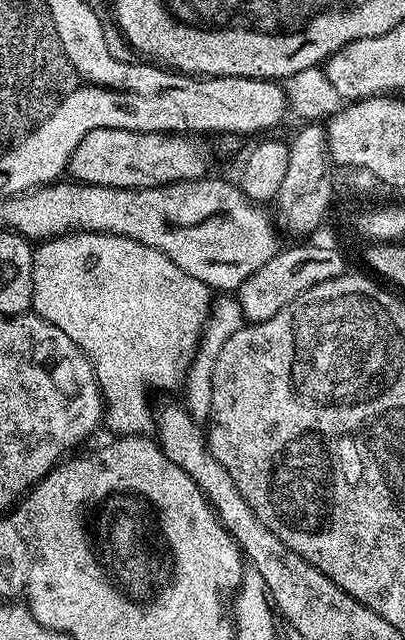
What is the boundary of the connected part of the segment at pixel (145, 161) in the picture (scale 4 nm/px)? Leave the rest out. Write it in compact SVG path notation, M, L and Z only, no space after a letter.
M118 128L91 130L75 146L68 175L74 181L108 188L154 188L184 180L203 180L210 175L209 156L193 134L136 132Z

